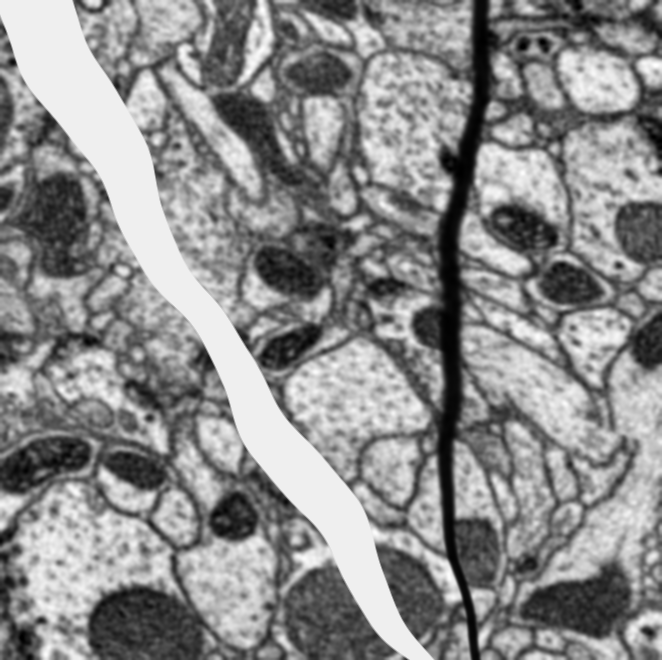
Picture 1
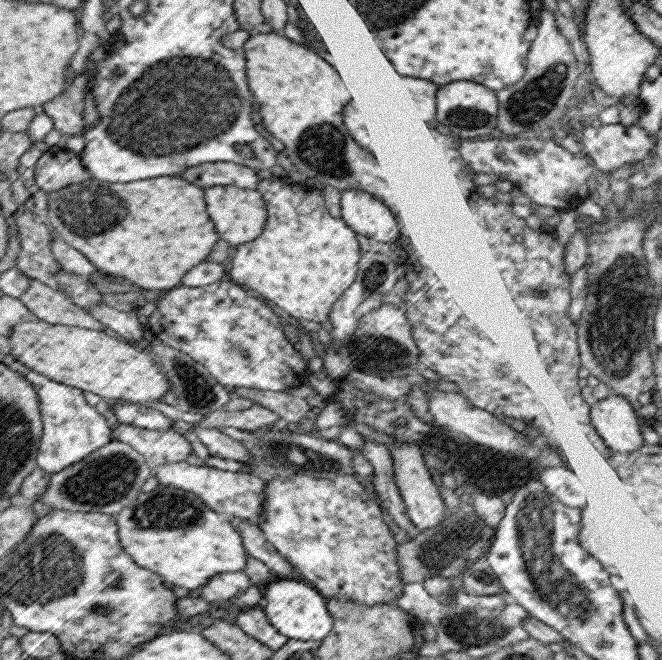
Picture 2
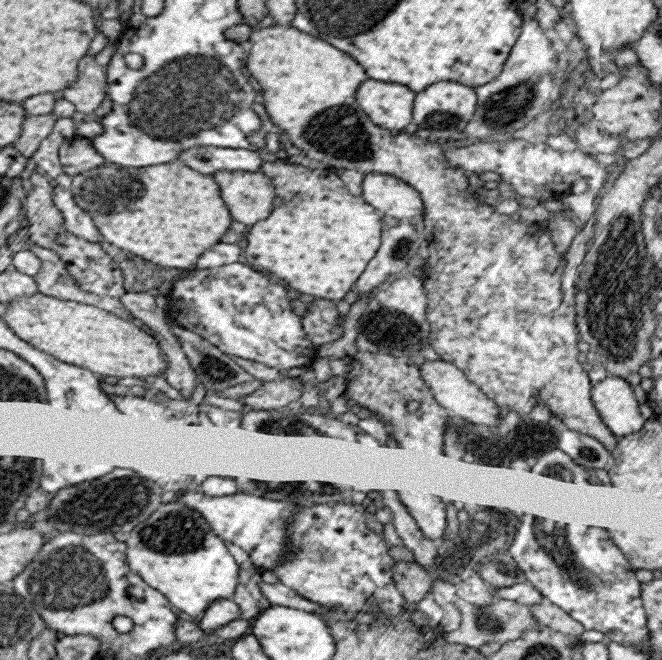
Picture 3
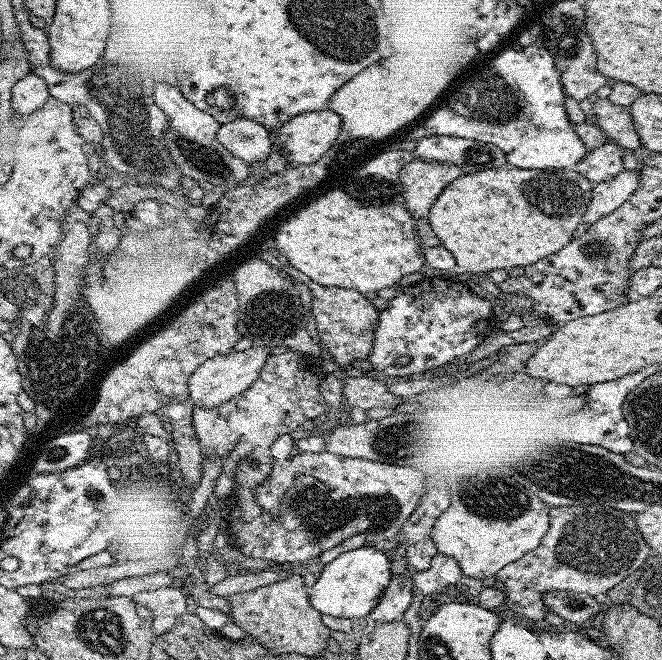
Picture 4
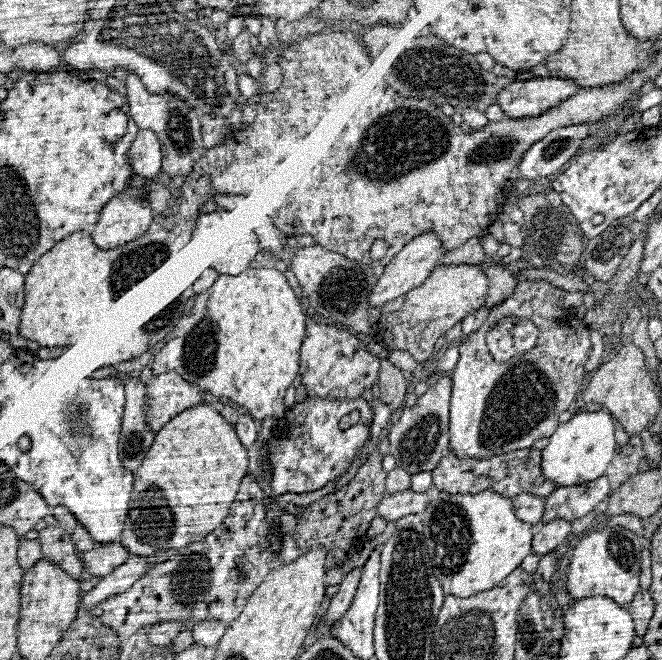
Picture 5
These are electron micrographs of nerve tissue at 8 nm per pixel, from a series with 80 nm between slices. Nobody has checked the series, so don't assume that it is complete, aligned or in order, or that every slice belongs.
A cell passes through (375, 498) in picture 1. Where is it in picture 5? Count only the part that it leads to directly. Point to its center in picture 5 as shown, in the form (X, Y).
(136, 439)

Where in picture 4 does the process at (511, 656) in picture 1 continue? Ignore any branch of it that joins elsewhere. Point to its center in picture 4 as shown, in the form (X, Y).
(615, 120)

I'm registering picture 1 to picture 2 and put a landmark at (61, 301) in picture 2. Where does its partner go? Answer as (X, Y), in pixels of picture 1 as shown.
(549, 477)

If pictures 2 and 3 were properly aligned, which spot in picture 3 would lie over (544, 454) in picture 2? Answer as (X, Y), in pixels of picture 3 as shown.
(561, 419)

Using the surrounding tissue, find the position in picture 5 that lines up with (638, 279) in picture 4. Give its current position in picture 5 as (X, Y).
(210, 620)

